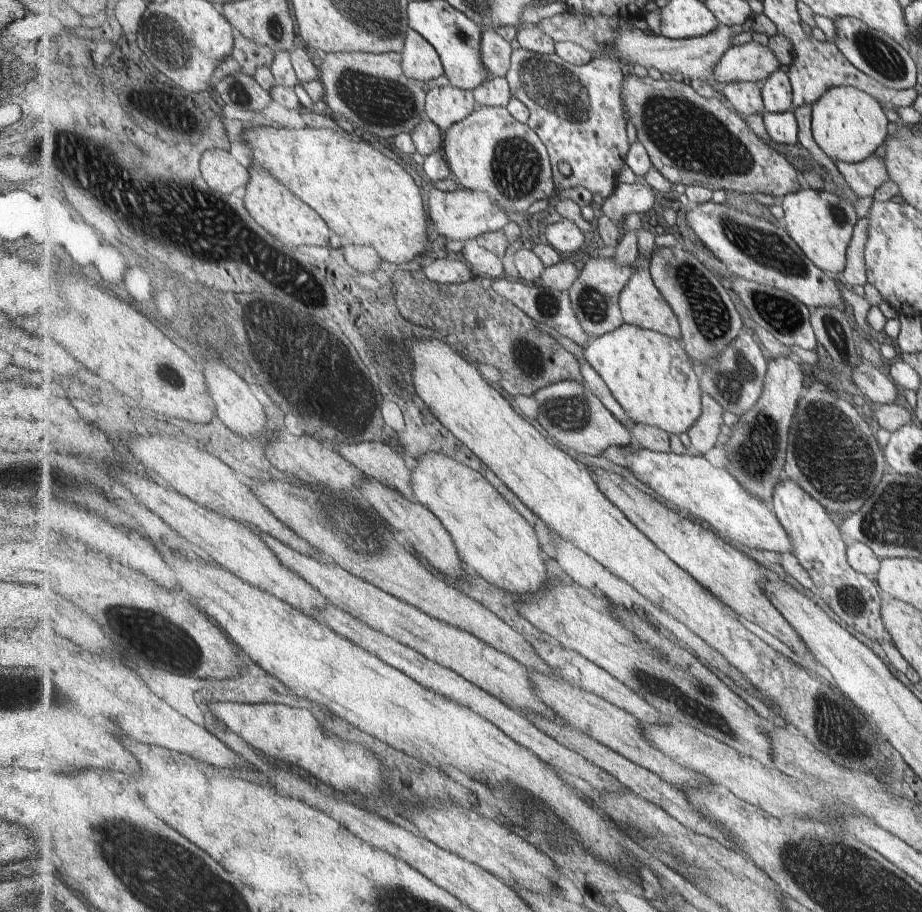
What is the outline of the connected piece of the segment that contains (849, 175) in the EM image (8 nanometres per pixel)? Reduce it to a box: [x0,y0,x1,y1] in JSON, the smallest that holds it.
[834,154,889,198]

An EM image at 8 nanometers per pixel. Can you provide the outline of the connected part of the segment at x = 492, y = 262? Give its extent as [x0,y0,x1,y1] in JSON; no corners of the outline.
[461,242,507,280]

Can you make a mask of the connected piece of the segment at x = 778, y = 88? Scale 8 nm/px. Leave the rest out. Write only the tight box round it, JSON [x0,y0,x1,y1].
[762,72,794,113]

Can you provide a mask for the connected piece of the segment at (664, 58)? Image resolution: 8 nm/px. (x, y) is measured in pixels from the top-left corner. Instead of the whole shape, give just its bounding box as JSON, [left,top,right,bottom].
[610,19,736,110]

